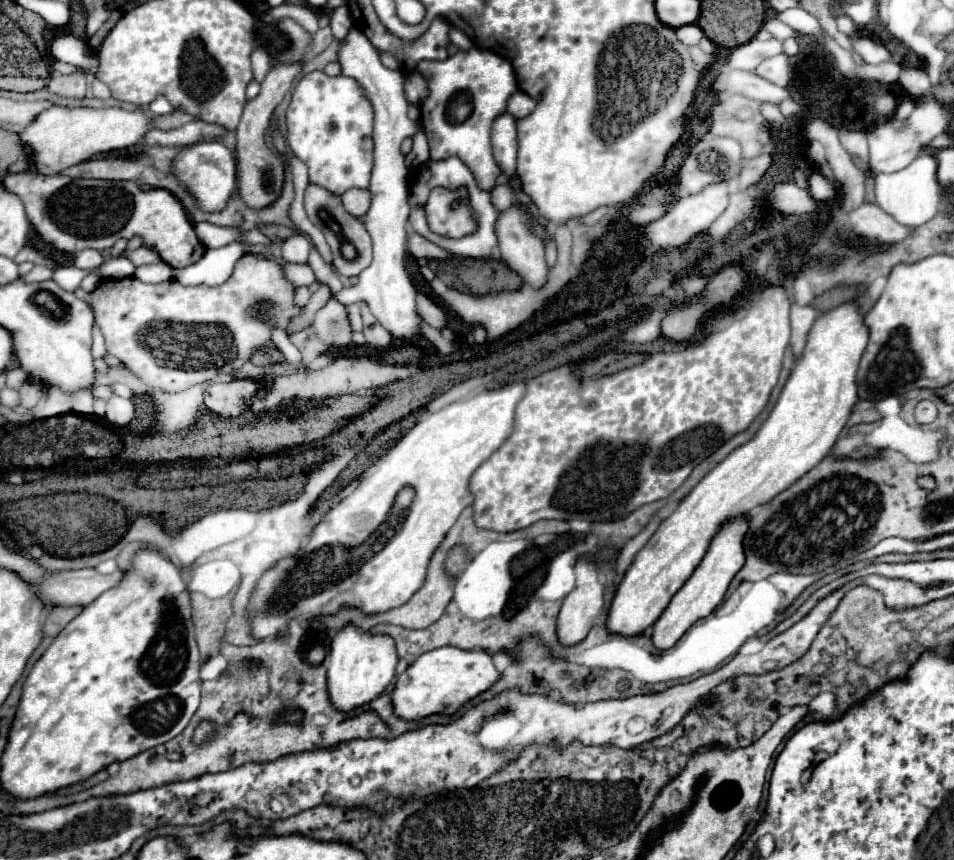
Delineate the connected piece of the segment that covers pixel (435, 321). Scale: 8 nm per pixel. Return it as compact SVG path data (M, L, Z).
M420 293L420 297L418 297L418 311L420 311L420 315L424 317L424 321L426 321L430 327L434 327L434 329L444 329L446 323L448 323L444 309L442 309L440 305L436 305L436 303L434 303L428 295L424 295L424 293Z

